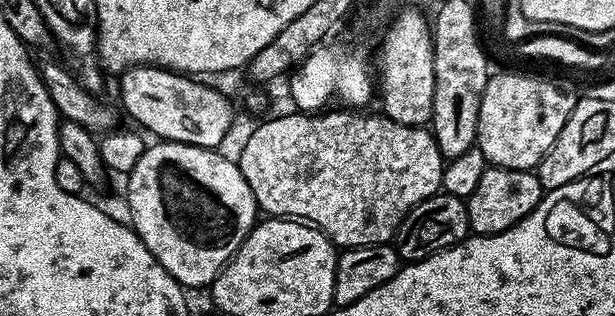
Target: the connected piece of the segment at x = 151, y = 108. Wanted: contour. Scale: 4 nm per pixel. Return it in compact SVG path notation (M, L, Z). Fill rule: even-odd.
M137 66L127 69L119 80L125 110L141 124L141 129L149 128L161 141L216 150L232 128L231 102L218 89L199 84L196 81L199 79L191 75L155 66Z

